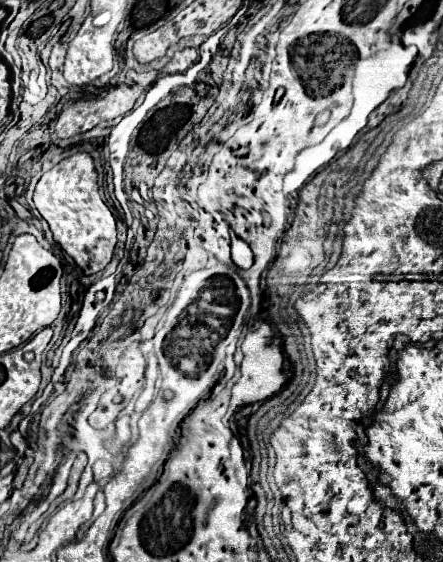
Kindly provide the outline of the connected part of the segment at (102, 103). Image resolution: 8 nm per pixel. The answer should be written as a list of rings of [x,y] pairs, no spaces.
[[[129,70],[127,72],[127,78],[125,82],[121,82],[117,88],[109,90],[107,96],[103,98],[93,98],[93,100],[77,100],[73,102],[71,106],[67,106],[59,118],[57,118],[57,126],[55,126],[55,132],[59,138],[71,138],[75,134],[83,134],[87,130],[91,130],[93,126],[97,126],[99,122],[105,122],[105,120],[115,120],[119,116],[125,116],[137,102],[137,98],[145,92],[147,86],[151,86],[153,82],[157,80],[157,70],[151,70],[151,72],[135,72],[135,70]]]

